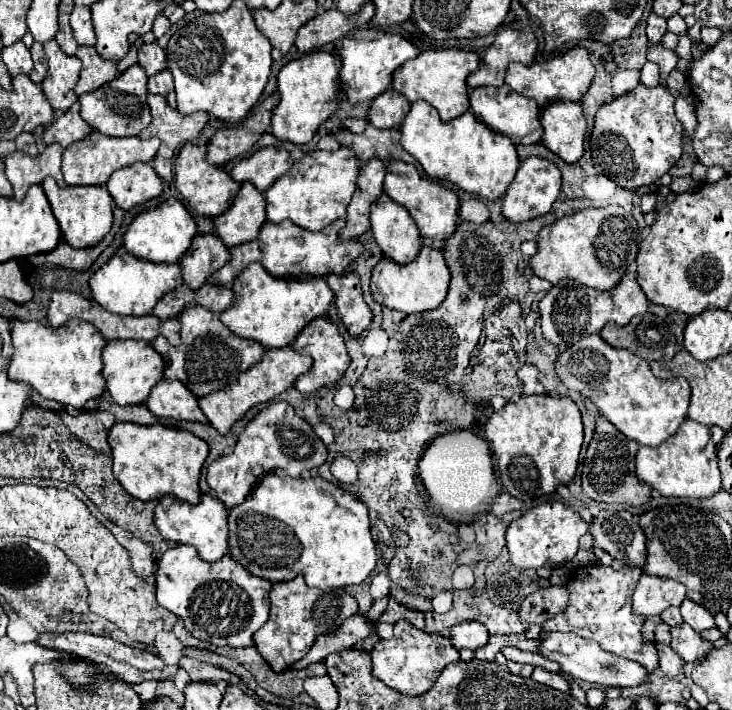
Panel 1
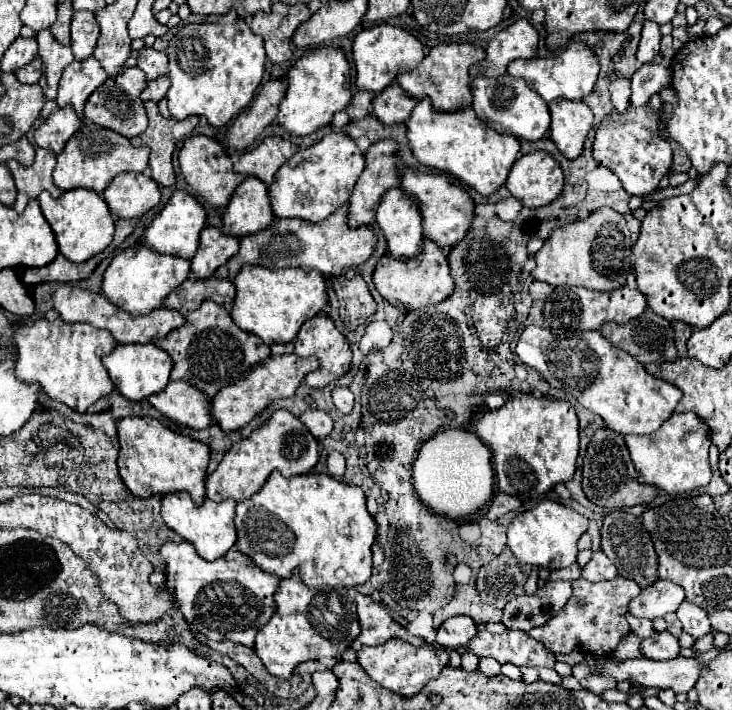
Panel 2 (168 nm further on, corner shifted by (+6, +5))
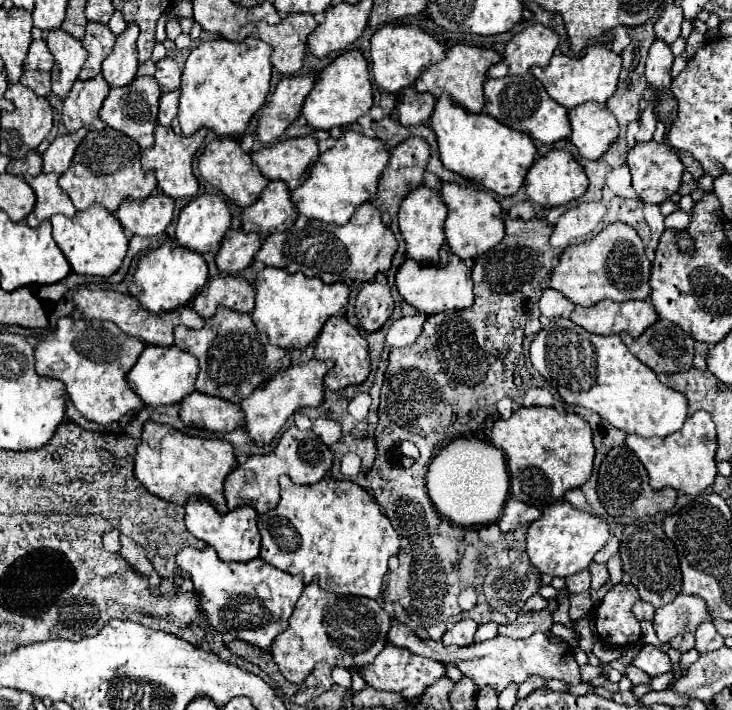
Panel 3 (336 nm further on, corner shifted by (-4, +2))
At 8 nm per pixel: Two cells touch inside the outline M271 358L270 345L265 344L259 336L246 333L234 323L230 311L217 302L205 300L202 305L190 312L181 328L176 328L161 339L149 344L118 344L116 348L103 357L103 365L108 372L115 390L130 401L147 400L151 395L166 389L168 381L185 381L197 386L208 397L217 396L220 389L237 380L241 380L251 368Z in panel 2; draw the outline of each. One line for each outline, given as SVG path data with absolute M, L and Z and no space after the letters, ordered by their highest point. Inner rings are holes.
M205 300L198 309L190 312L184 326L170 331L164 338L155 339L153 343L169 352L174 359L171 381L185 381L197 386L211 399L220 389L241 380L251 368L271 358L270 345L259 336L244 332L234 323L225 306L211 300Z
M129 343L116 345L110 354L103 357L103 365L121 396L130 401L142 401L166 389L175 362L169 352L154 343Z

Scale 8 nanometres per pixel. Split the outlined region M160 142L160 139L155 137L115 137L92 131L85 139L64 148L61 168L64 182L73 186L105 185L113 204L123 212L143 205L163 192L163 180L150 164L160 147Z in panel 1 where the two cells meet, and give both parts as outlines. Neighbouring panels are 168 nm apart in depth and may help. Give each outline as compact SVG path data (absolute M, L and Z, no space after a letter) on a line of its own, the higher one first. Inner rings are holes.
M92 131L85 139L80 139L64 148L62 160L62 173L66 185L85 186L85 185L105 185L113 171L128 166L131 163L145 162L150 163L160 147L160 139L149 137L142 139L140 136L133 137L115 137L103 135L98 131Z
M137 162L113 171L106 181L113 204L126 212L157 198L163 192L163 180L150 163Z

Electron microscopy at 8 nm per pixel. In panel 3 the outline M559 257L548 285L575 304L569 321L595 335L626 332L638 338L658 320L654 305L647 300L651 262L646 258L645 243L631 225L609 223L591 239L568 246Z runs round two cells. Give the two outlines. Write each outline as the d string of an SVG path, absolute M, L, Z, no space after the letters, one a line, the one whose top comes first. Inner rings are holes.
M609 223L591 239L568 246L559 257L548 285L575 305L588 307L603 299L622 302L650 296L651 262L646 258L645 243L627 223Z
M603 299L588 307L575 305L569 321L595 335L608 336L626 332L638 338L658 318L651 300L617 302Z

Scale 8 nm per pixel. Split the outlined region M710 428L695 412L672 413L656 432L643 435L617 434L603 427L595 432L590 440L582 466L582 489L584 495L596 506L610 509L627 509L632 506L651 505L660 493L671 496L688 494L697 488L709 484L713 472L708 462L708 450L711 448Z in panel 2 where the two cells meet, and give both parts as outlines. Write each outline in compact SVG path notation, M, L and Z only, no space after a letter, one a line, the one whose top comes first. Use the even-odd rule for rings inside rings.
M695 412L672 413L656 432L625 435L625 441L638 482L656 486L660 493L671 496L688 494L710 482L713 474L708 462L708 450L712 445L711 432Z
M603 427L590 440L582 466L584 495L596 506L610 509L627 509L632 506L651 505L660 492L656 486L638 482L637 472L630 459L625 435Z

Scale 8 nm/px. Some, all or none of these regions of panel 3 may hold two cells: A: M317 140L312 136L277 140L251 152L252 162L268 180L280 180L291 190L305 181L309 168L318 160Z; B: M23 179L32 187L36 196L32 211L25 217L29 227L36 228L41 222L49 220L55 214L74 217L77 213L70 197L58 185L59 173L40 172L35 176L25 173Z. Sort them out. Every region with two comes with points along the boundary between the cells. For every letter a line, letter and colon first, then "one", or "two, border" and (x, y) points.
A: one
B: one

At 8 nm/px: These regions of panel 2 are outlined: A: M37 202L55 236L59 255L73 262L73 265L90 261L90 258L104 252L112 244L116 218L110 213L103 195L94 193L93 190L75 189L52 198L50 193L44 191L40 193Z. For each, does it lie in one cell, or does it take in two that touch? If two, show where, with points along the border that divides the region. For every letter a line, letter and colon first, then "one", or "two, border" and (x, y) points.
A: one

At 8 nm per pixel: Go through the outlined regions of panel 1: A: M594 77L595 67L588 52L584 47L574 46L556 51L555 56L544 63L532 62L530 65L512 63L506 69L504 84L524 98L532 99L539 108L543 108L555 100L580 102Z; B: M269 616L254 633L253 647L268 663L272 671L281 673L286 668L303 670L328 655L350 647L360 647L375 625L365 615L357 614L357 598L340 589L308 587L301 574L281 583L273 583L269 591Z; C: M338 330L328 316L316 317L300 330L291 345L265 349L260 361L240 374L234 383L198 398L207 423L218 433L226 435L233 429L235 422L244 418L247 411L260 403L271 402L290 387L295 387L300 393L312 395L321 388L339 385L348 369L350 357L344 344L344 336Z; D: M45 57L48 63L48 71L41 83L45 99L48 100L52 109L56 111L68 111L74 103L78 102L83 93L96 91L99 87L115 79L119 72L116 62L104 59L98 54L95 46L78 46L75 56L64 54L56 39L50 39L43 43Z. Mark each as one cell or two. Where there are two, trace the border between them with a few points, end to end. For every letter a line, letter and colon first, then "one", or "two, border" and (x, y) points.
A: one
B: two, border (356, 614), (346, 618), (334, 630), (320, 633), (307, 652), (294, 660), (289, 667)
C: two, border (290, 346), (296, 351), (306, 354), (312, 360), (309, 369), (294, 381), (293, 386)
D: two, border (75, 55), (80, 62), (80, 70), (73, 91), (78, 96)

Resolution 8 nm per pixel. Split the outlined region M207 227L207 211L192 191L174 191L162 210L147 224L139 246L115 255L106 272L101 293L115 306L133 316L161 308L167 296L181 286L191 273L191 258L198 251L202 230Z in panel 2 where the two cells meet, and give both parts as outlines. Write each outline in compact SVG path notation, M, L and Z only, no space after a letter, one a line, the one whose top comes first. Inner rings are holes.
M174 191L162 210L147 224L142 242L159 254L191 259L198 251L202 230L207 227L207 211L192 191Z
M141 242L139 246L130 247L115 255L103 275L101 293L115 306L133 316L139 316L161 308L167 296L192 276L191 259L159 254Z

